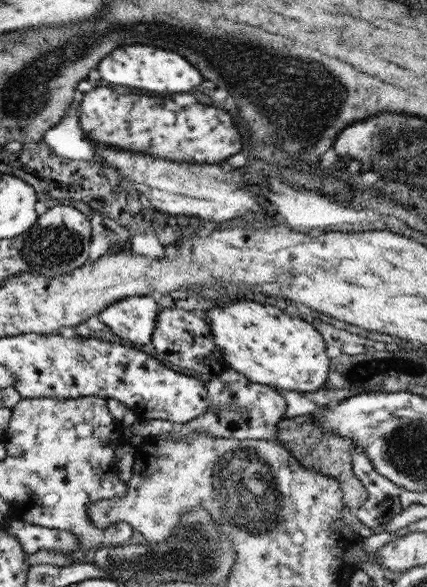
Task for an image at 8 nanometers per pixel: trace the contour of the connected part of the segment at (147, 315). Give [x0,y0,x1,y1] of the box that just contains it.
[97,295,160,344]

